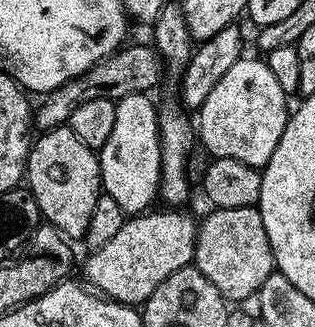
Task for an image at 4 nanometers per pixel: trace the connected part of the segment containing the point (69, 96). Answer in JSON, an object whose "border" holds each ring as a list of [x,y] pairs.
{"border":[[[152,44],[132,45],[124,47],[104,57],[93,69],[89,69],[83,75],[63,83],[55,91],[44,94],[40,98],[41,106],[36,106],[31,121],[38,130],[60,129],[68,122],[69,117],[75,111],[75,107],[83,107],[83,103],[91,103],[91,99],[111,99],[119,102],[127,95],[136,93],[152,94],[153,88],[161,81],[161,69],[163,73],[163,62],[156,48]]]}

